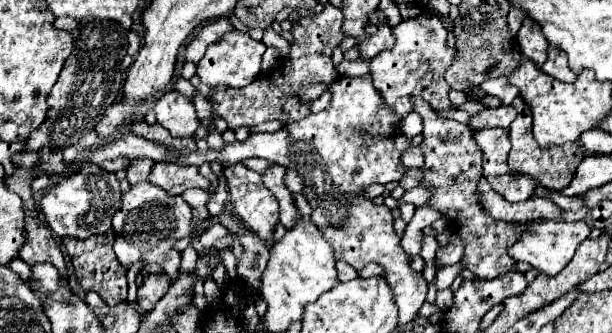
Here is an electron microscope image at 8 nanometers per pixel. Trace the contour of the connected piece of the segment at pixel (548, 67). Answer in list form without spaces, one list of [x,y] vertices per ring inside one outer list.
[[[552,46],[548,48],[548,60],[544,62],[542,70],[544,70],[546,74],[562,80],[562,82],[574,82],[574,80],[578,78],[578,74],[568,68],[566,54],[560,52],[560,50],[556,50],[556,48],[552,48]]]

